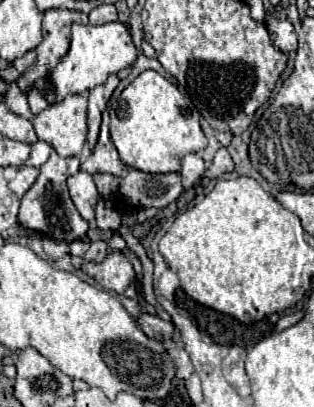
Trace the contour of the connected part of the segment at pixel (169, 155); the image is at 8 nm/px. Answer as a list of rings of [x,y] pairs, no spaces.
[[[154,70],[142,72],[118,96],[110,110],[110,138],[126,166],[150,174],[178,172],[184,154],[200,154],[206,148],[200,114],[192,100]]]

